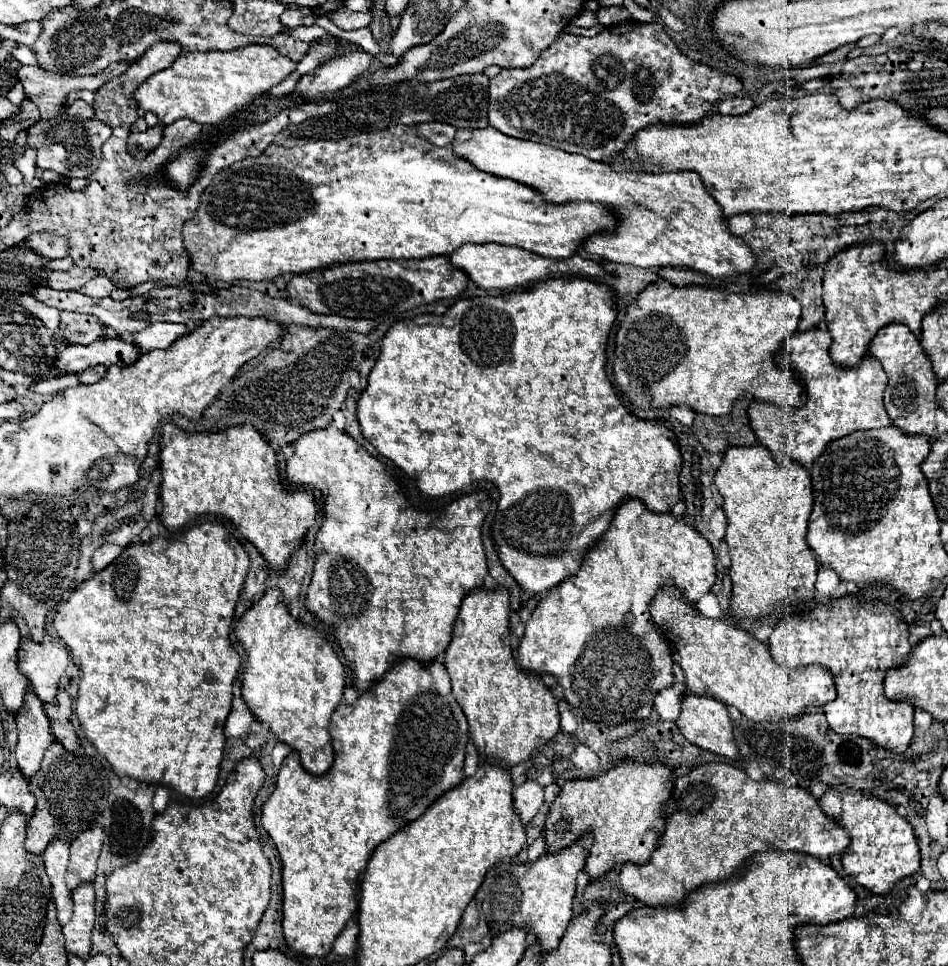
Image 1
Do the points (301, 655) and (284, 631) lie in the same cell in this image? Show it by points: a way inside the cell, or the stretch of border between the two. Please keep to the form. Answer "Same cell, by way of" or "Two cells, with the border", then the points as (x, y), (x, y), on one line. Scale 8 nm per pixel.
Same cell, by way of (303, 653)

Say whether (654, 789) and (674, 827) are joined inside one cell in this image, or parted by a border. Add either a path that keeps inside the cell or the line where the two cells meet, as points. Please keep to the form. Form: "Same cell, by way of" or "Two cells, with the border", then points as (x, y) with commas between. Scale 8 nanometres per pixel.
Two cells, with the border (622, 866), (628, 863), (642, 866), (650, 861), (650, 857), (656, 850), (658, 839), (663, 831), (665, 823), (663, 808), (669, 801), (673, 783)

